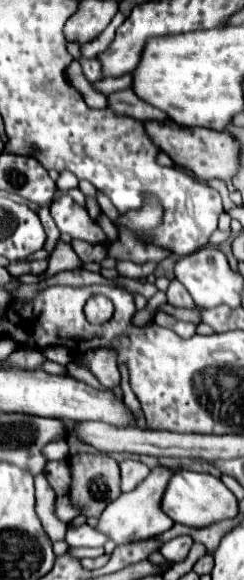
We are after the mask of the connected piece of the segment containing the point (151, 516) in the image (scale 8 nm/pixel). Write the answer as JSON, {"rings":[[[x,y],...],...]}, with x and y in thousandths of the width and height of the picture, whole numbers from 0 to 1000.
{"rings":[[[627,805],[619,816],[537,847],[537,850],[504,850],[488,860],[471,860],[406,891],[406,905],[398,912],[439,919],[455,926],[455,933],[471,933],[480,940],[504,936],[537,936],[537,933],[578,933],[578,929],[611,929],[643,919],[668,919],[684,912],[701,912],[717,902],[701,898],[701,891],[684,891],[660,878],[652,878],[652,864],[668,860],[668,843],[684,843],[684,829],[701,826],[701,816],[725,816],[734,809],[693,809],[693,805]]]}

